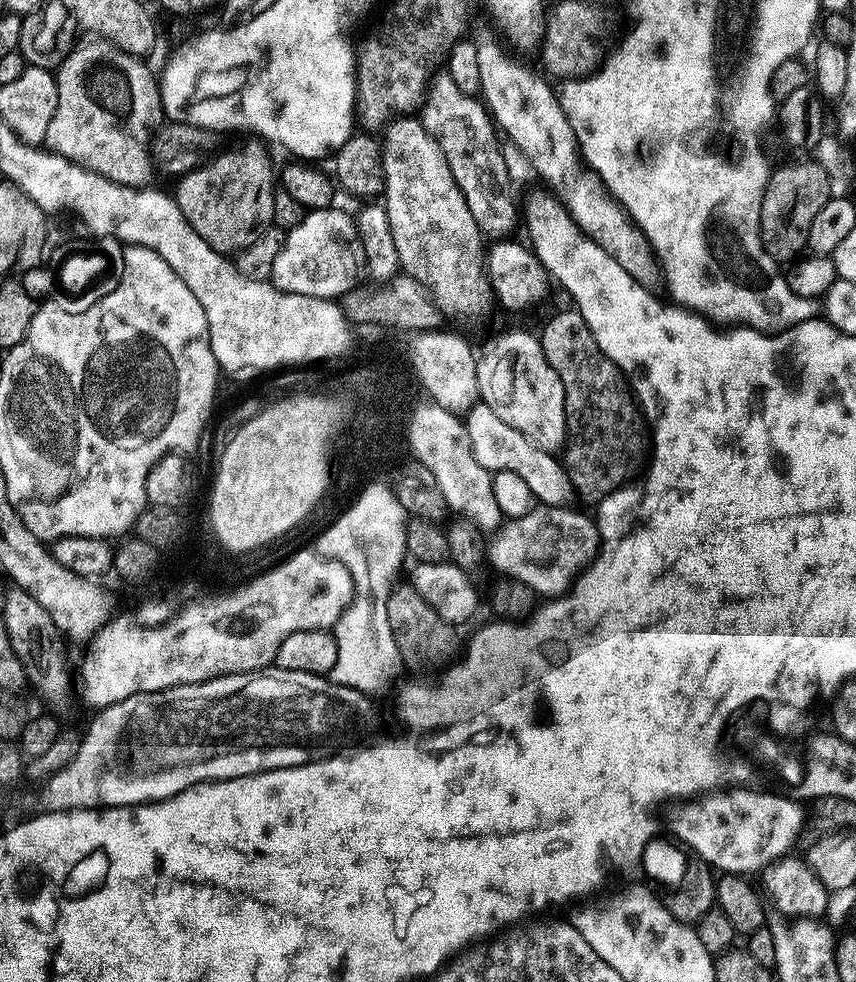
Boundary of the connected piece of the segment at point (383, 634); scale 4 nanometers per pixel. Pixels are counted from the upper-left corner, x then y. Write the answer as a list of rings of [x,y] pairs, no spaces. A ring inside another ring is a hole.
[[[365,598],[353,603],[347,612],[341,616],[340,621],[333,625],[332,633],[339,646],[338,662],[328,673],[328,680],[331,684],[336,684],[344,688],[353,688],[357,692],[373,694],[372,692],[381,688],[384,682],[384,674],[392,664],[392,660],[399,659],[397,644],[394,642],[393,631],[390,629],[390,618],[386,610],[378,611],[372,609],[371,599]]]

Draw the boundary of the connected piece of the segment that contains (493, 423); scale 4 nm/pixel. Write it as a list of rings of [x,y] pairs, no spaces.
[[[477,402],[466,413],[466,429],[468,442],[472,447],[474,458],[490,473],[509,472],[518,474],[518,478],[526,481],[526,486],[536,495],[537,501],[544,506],[564,506],[573,497],[572,484],[564,473],[563,465],[553,453],[539,448],[526,434],[514,430],[514,426],[506,426],[490,406]]]

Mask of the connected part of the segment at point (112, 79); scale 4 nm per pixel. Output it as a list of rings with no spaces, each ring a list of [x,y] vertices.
[[[84,38],[73,46],[72,53],[55,69],[58,106],[54,110],[54,118],[50,118],[50,130],[46,130],[43,147],[79,168],[106,177],[110,182],[139,188],[147,185],[151,181],[148,179],[154,176],[149,158],[150,134],[157,131],[162,120],[160,89],[157,77],[152,77],[141,57],[131,56],[123,50],[116,52],[118,48],[103,38]]]

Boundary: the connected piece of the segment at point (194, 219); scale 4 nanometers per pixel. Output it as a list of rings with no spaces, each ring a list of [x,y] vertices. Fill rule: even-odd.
[[[260,138],[241,140],[244,140],[241,144],[225,152],[217,151],[197,164],[191,172],[185,172],[179,177],[177,184],[180,185],[174,191],[175,202],[186,222],[198,230],[201,238],[215,252],[225,254],[238,253],[253,242],[258,242],[258,238],[273,227],[278,172],[275,167],[272,169],[272,160],[268,157],[269,145]]]

